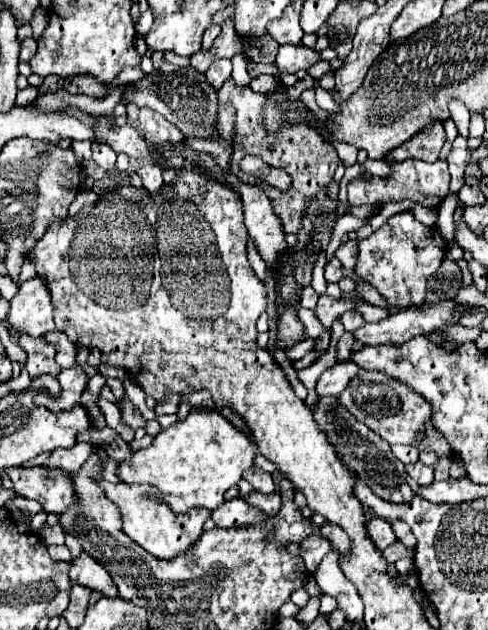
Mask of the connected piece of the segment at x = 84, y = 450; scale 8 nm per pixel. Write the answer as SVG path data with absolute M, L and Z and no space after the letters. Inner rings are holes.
M78 442L78 444L74 444L74 446L68 448L68 450L58 448L56 452L52 452L52 456L48 458L46 464L48 464L48 466L62 468L62 470L74 474L74 472L78 472L78 470L82 468L82 464L84 464L90 456L94 456L94 454L100 458L100 470L104 470L104 464L106 464L106 460L108 460L108 454L106 454L102 448L98 448L98 446L94 446L94 444L86 444L86 442Z

